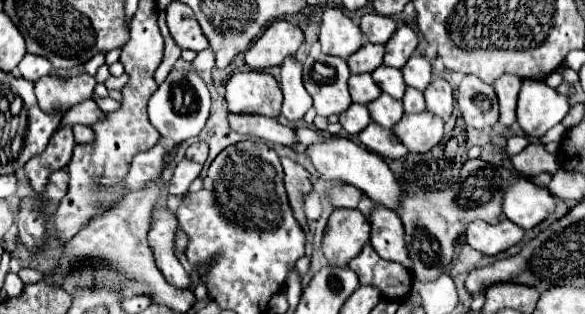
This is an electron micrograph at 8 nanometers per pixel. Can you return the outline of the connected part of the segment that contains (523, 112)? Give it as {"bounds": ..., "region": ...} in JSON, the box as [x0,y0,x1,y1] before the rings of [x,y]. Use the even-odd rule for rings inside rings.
{"bounds":[517,80,569,138],"region":[[[523,80],[517,102],[517,122],[527,136],[541,138],[565,118],[569,106],[569,98],[557,94],[543,80]]]}

